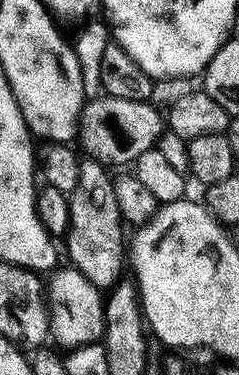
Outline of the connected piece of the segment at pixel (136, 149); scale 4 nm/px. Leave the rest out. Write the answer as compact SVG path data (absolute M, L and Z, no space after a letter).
M106 94L88 98L84 102L79 116L79 132L77 134L78 146L80 144L84 151L82 154L104 167L111 167L110 165L123 165L119 167L125 167L134 164L140 155L156 146L160 134L165 129L162 112L159 113L152 105L146 101L121 99Z

